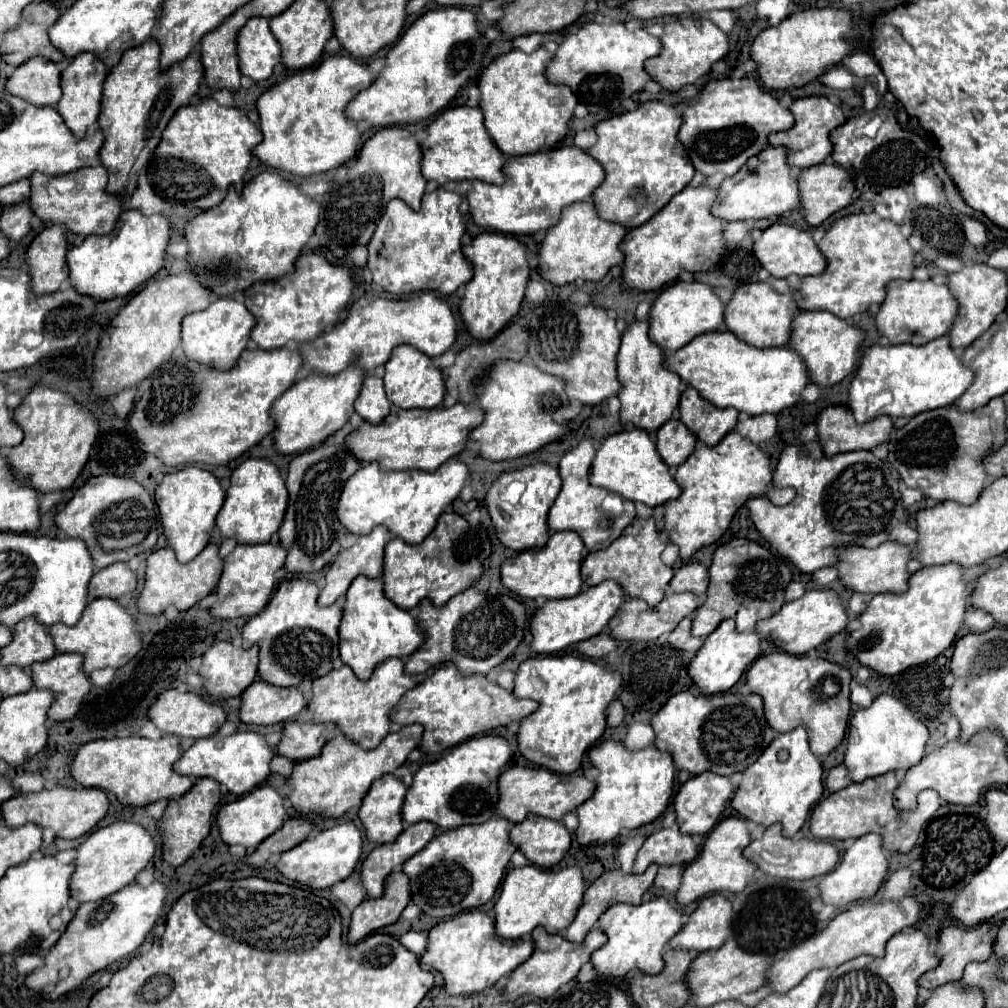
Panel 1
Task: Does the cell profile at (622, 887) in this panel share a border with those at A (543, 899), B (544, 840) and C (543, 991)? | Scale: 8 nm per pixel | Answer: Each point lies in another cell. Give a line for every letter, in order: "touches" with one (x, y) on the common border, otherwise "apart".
A: touches (576, 910)
B: apart
C: touches (577, 942)

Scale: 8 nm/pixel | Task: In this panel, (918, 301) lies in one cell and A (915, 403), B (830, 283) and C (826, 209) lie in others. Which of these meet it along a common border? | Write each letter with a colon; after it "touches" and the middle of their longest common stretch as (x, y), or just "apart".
A: touches (921, 343)
B: touches (887, 284)
C: apart

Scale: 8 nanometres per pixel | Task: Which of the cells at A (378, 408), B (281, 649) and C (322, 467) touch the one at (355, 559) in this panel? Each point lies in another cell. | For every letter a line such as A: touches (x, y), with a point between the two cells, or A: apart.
A: apart
B: touches (317, 597)
C: touches (333, 561)

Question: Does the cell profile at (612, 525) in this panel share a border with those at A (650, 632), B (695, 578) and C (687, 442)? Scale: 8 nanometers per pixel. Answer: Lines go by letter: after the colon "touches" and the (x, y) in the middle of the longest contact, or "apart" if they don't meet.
A: apart
B: apart
C: apart

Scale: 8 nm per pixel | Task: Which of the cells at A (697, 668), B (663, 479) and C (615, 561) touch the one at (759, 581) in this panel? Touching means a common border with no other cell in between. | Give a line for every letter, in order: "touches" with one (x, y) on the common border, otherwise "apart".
A: touches (734, 627)
B: apart
C: apart

